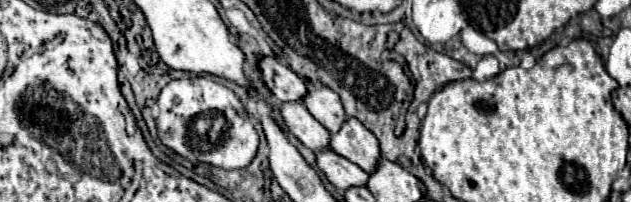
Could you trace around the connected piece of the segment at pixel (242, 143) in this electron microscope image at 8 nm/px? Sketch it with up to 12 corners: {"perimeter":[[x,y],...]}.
{"perimeter":[[172,79],[160,141],[192,163],[242,169],[258,133],[228,87]]}

